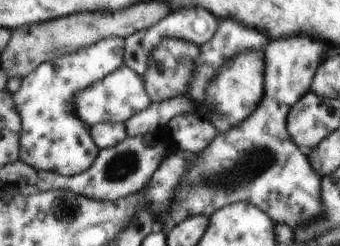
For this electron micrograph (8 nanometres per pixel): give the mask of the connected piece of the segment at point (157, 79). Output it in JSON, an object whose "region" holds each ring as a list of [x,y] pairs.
{"region":[[[164,39],[153,48],[149,58],[149,68],[144,74],[143,83],[152,102],[164,102],[187,94],[191,80],[195,77],[196,62],[199,62],[200,46],[184,40]]]}

